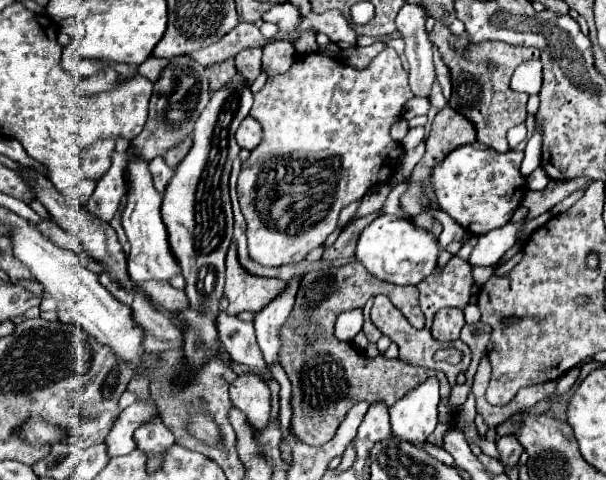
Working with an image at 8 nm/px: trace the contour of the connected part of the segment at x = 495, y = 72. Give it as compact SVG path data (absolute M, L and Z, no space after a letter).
M436 21L434 31L430 33L430 41L438 47L444 65L450 69L452 77L452 97L448 105L462 113L472 121L476 129L476 139L486 147L496 149L498 153L506 153L508 141L506 133L510 127L526 121L526 93L516 93L510 89L510 77L514 69L532 57L540 57L536 47L516 47L504 41L482 41L470 43L466 33L454 35L442 21Z

